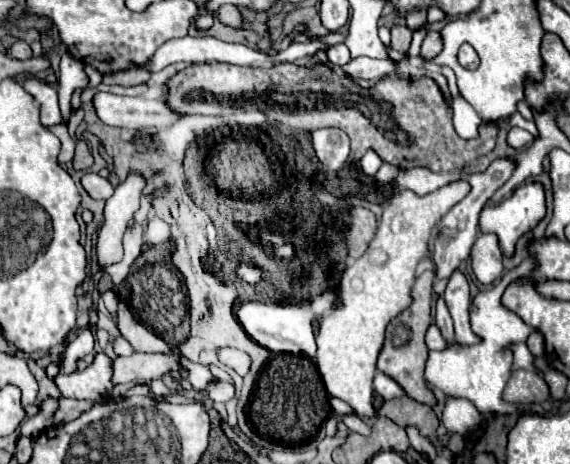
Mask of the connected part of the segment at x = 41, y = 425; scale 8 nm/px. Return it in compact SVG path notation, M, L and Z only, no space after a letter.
M55 398L45 400L45 402L41 404L41 410L39 410L35 416L31 416L29 420L25 420L25 422L21 424L21 430L19 430L19 434L17 434L17 440L23 438L23 436L35 438L35 436L39 436L41 432L45 432L45 430L53 424L53 414L55 414L55 410L57 410L57 400L55 400Z

